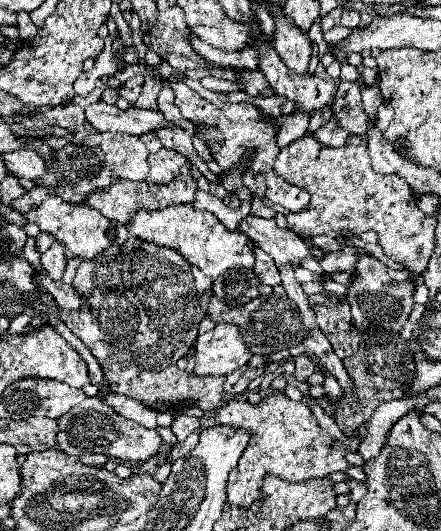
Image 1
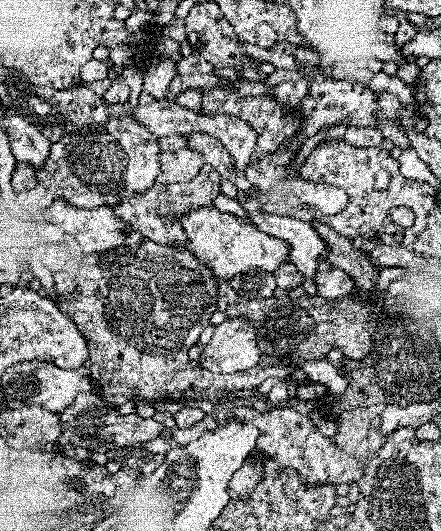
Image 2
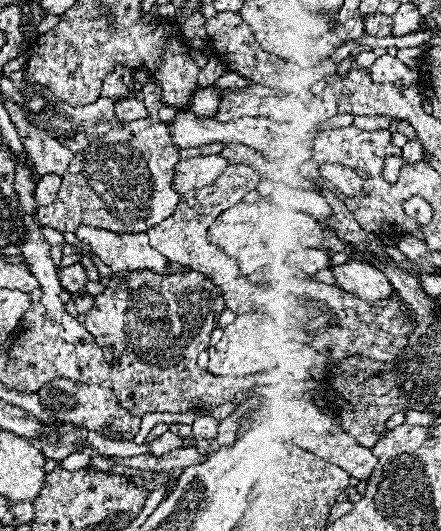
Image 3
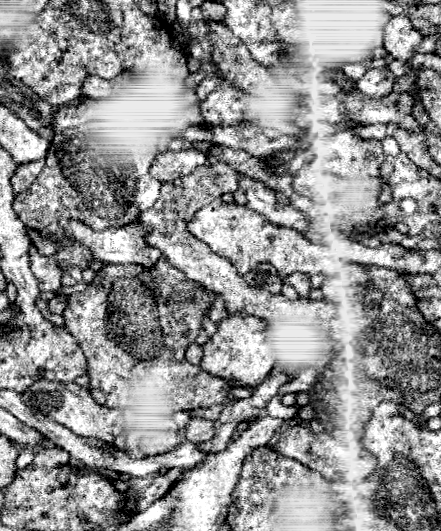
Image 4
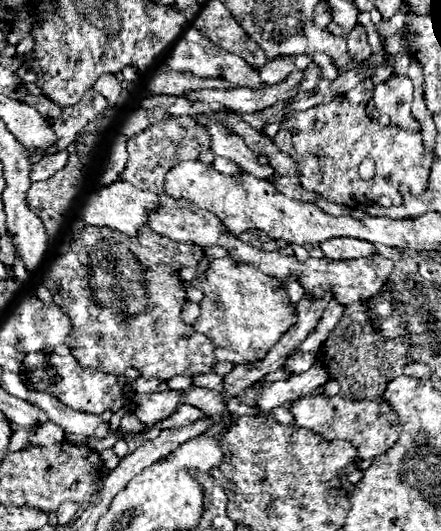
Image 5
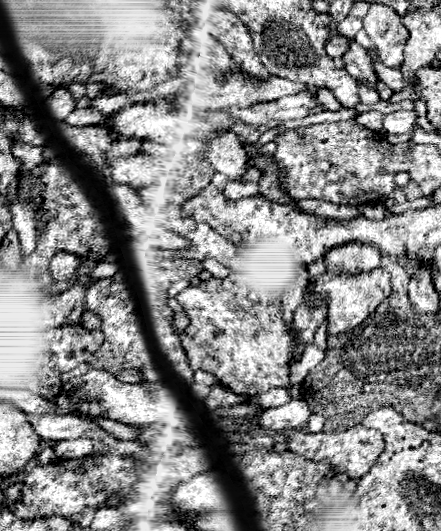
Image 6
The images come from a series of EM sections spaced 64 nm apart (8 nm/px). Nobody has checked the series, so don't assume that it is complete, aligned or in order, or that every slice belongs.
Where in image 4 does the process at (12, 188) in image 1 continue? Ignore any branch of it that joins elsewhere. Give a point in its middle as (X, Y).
(26, 173)

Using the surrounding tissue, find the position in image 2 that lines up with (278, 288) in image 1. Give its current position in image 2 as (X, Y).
(293, 293)

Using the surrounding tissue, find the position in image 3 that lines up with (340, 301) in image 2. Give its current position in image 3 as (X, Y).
(372, 304)

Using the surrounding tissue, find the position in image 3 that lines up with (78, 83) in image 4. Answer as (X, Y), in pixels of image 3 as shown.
(98, 86)

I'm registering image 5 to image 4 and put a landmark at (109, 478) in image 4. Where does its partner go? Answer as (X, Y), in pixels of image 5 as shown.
(101, 447)

